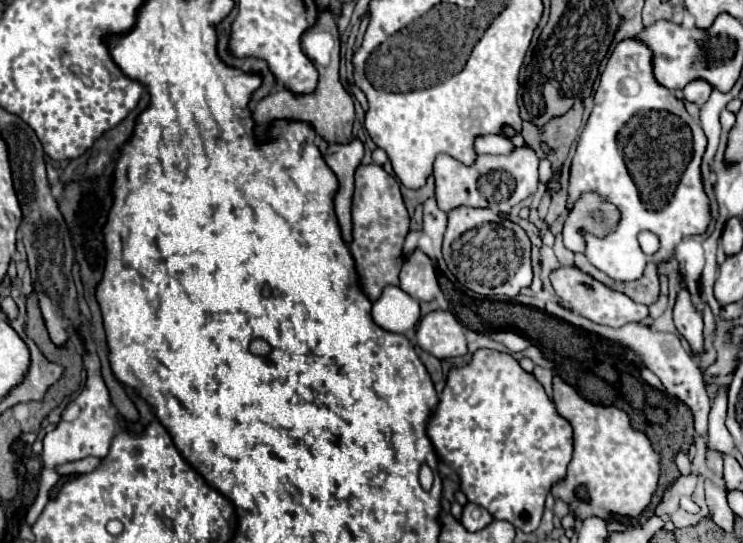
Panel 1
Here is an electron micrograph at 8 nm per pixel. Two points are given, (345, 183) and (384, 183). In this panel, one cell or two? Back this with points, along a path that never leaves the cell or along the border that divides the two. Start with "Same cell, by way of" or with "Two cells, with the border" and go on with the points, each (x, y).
Two cells, with the border (349, 245), (352, 241), (353, 230), (353, 224), (351, 219), (351, 207), (355, 190), (355, 171), (361, 163)

